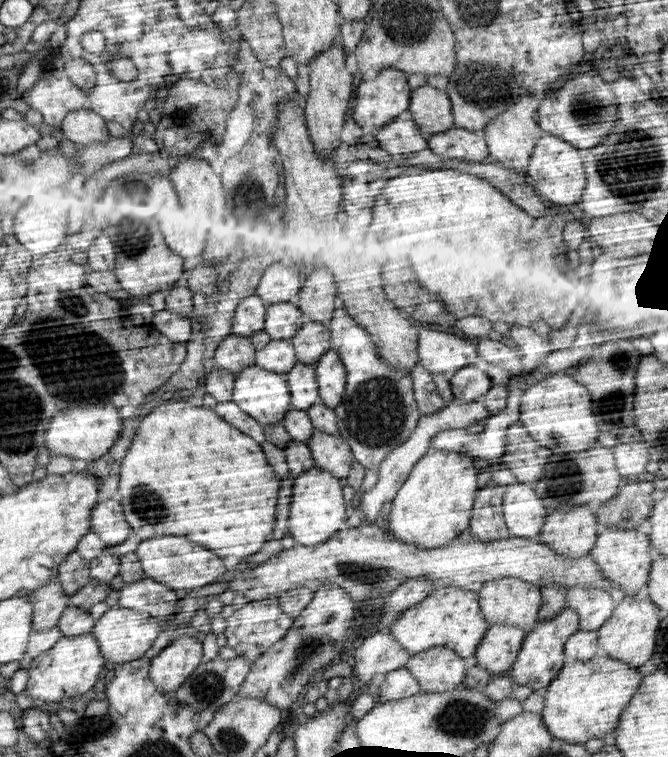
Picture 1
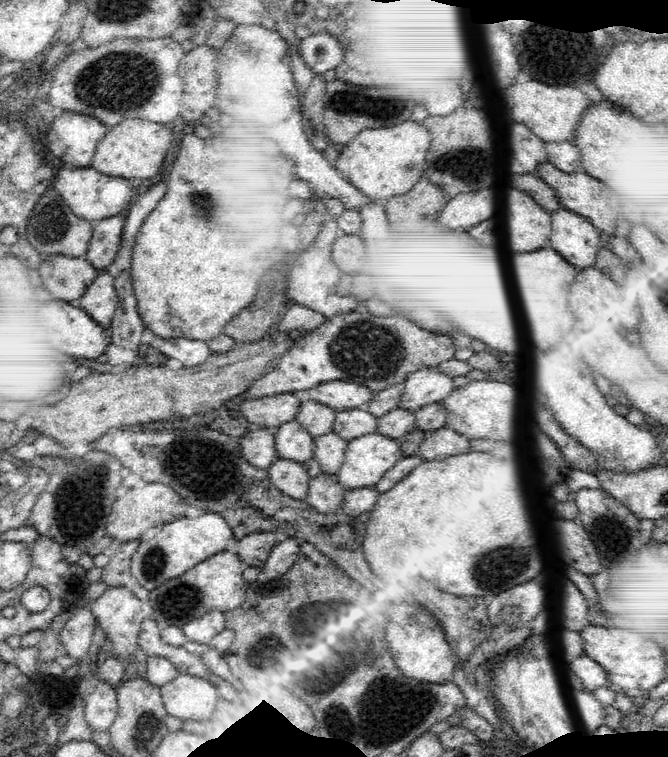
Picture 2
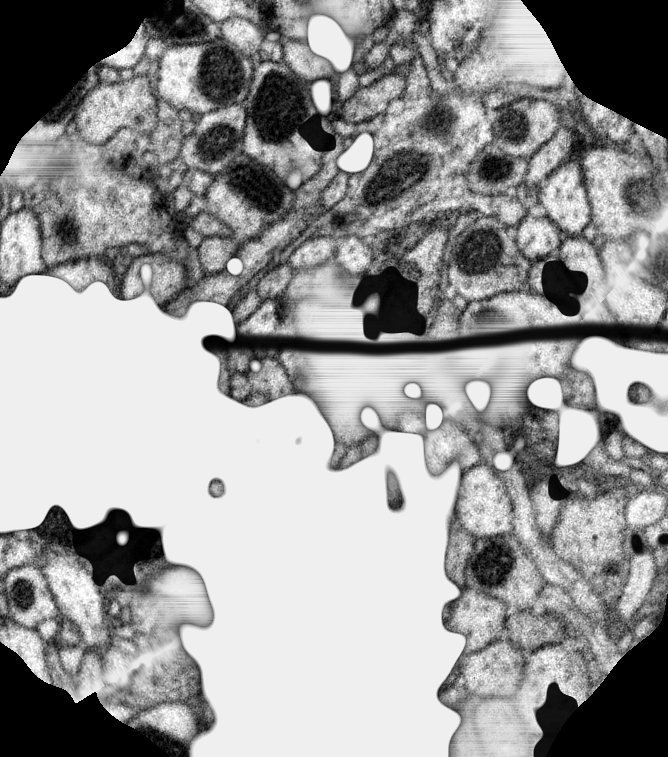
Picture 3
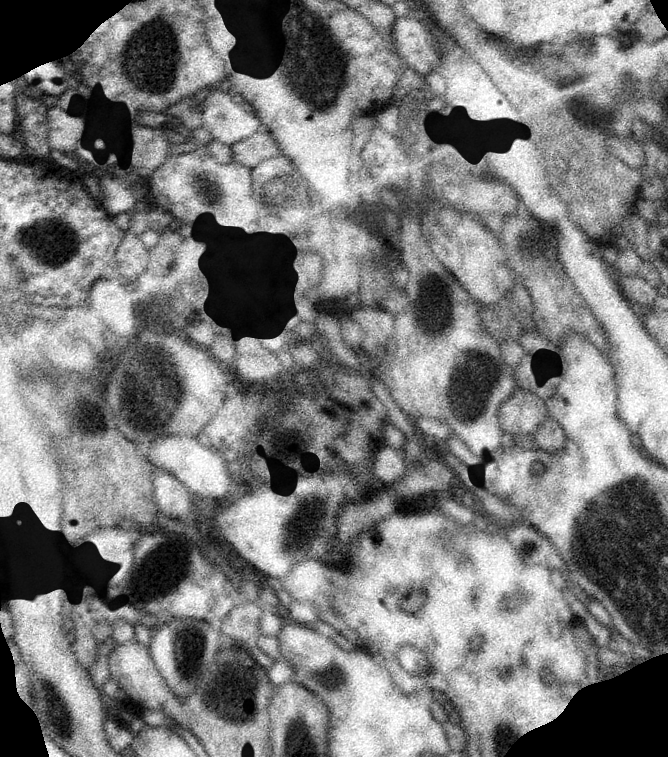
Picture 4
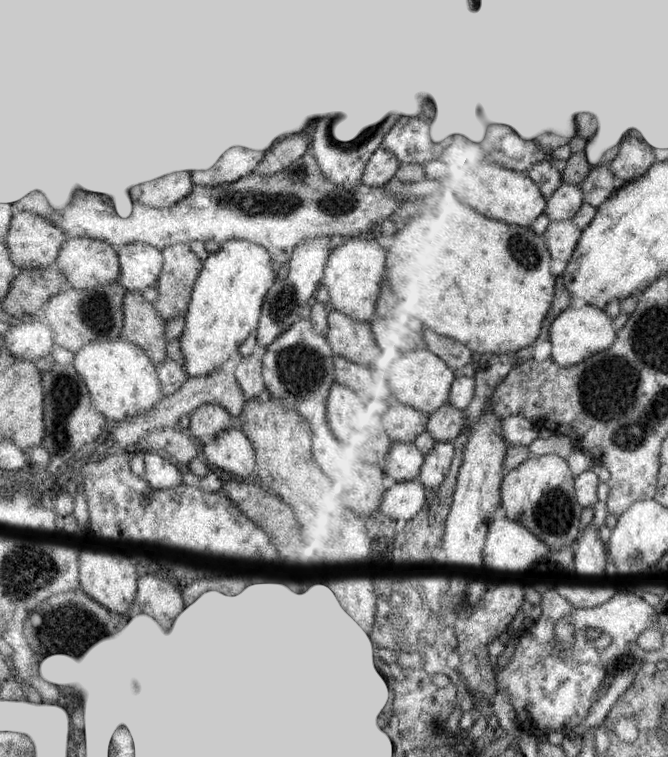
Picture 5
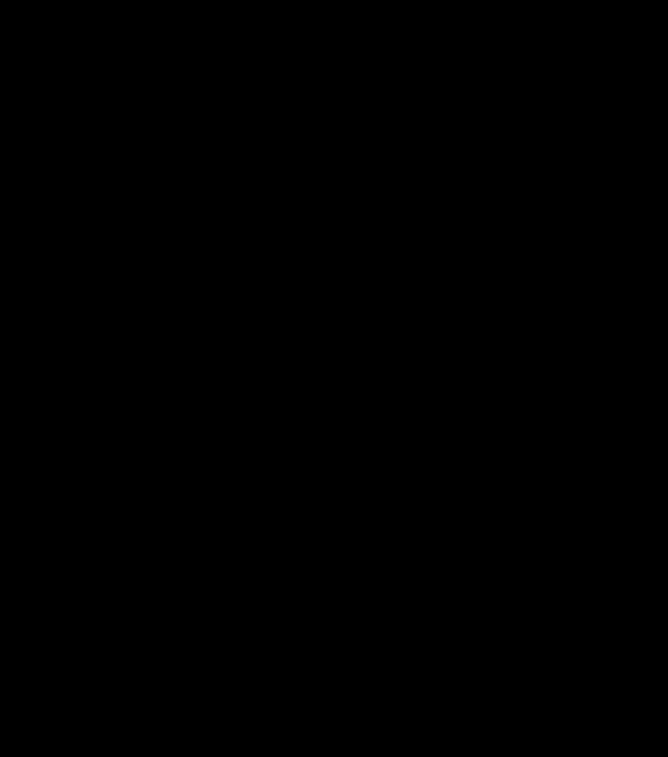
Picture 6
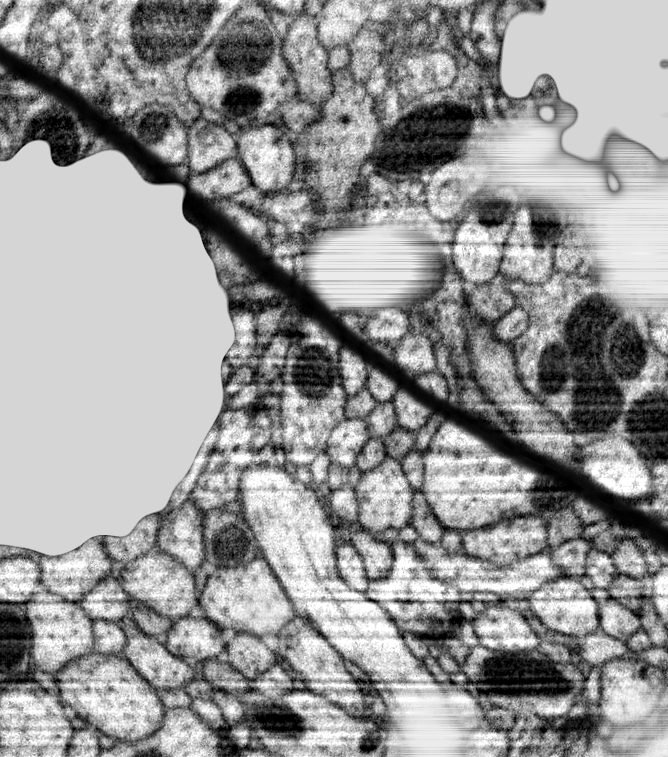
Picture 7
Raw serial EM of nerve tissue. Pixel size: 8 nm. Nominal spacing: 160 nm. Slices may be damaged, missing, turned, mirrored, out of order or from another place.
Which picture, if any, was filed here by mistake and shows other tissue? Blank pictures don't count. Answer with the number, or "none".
4

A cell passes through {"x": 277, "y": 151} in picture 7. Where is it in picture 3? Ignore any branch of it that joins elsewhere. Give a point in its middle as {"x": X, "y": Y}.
{"x": 564, "y": 198}

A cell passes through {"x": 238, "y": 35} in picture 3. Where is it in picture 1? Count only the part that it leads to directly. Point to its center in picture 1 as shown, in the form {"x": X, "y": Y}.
{"x": 8, "y": 136}

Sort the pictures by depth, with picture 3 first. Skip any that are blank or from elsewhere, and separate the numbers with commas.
3, 5, 1, 2, 7

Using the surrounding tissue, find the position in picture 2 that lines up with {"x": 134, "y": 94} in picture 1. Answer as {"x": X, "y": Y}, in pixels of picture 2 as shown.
{"x": 53, "y": 574}

